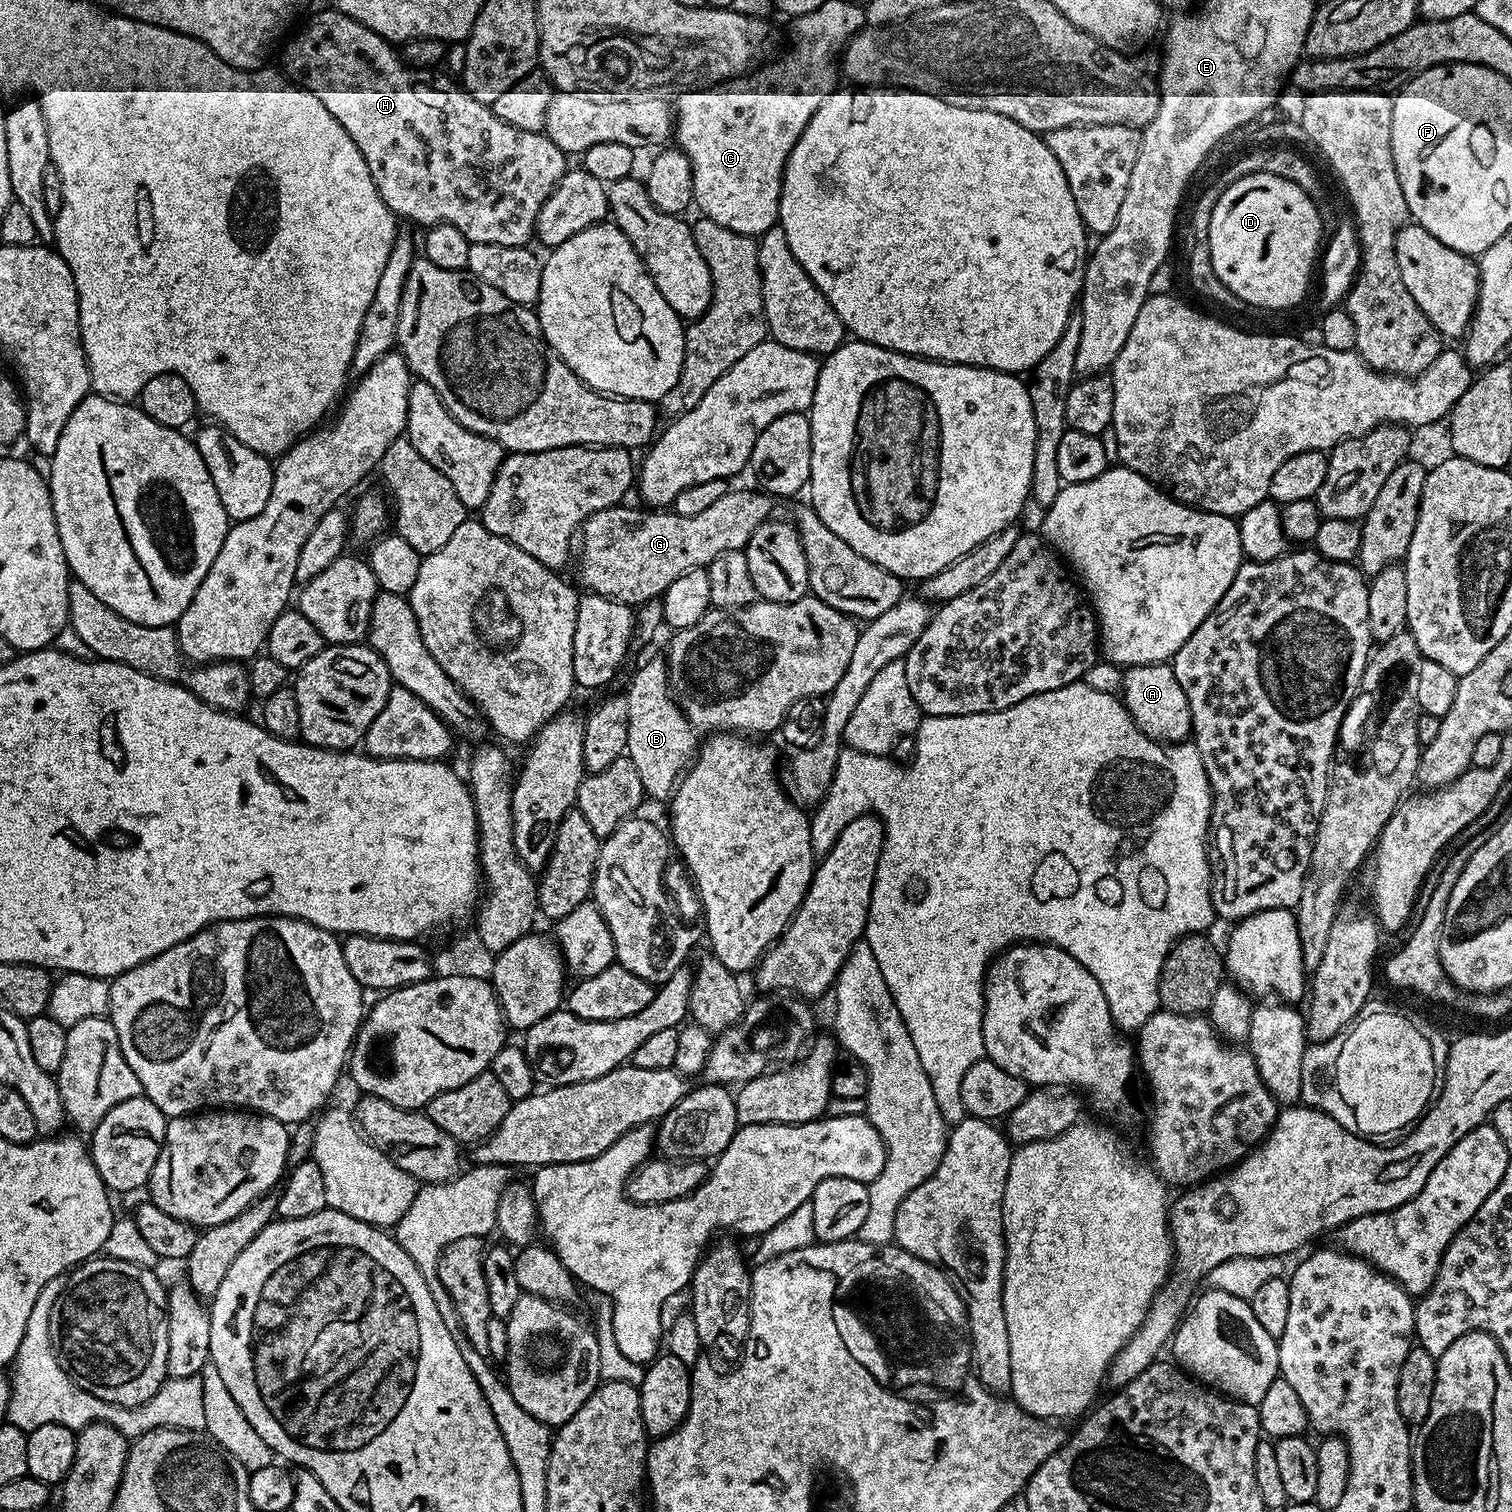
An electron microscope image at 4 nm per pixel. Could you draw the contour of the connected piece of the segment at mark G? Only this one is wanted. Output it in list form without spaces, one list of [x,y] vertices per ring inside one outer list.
[[[729,490],[722,494],[722,498],[718,498],[718,502],[714,502],[714,506],[702,510],[702,514],[694,514],[694,518],[678,516],[672,510],[645,510],[643,507],[640,509],[617,506],[598,510],[584,521],[578,536],[581,584],[579,587],[629,606],[639,606],[648,600],[663,597],[664,591],[668,589],[670,582],[674,582],[674,578],[682,578],[682,574],[686,574],[692,568],[707,568],[723,552],[747,549],[754,530],[758,530],[758,526],[762,526],[765,520],[773,515],[773,497],[763,491],[755,491]]]

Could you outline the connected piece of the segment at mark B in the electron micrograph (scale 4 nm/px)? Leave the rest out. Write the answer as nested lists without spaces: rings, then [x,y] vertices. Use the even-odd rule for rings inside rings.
[[[663,659],[648,660],[633,674],[626,707],[630,710],[626,755],[638,766],[645,797],[667,801],[698,751],[698,736],[668,687],[668,665]]]

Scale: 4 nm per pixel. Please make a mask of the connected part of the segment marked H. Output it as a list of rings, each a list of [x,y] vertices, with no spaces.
[[[335,10],[327,11],[310,17],[308,25],[301,32],[293,34],[292,41],[284,48],[285,69],[283,68],[283,71],[291,83],[299,84],[300,87],[312,92],[314,98],[318,98],[318,102],[322,102],[322,106],[326,106],[326,110],[330,110],[330,114],[334,114],[334,118],[338,118],[342,130],[346,130],[346,134],[350,134],[350,138],[354,138],[354,146],[358,146],[358,150],[362,150],[362,158],[366,158],[366,166],[370,166],[374,186],[378,186],[378,194],[382,198],[382,202],[386,202],[386,206],[392,211],[393,216],[397,218],[409,216],[414,223],[424,224],[423,226],[442,223],[458,226],[458,230],[462,230],[462,234],[468,239],[469,244],[525,247],[529,243],[528,239],[530,241],[533,239],[538,210],[542,210],[542,202],[546,202],[546,198],[550,198],[556,184],[564,177],[566,153],[558,146],[554,146],[554,142],[550,142],[550,138],[543,132],[518,130],[514,126],[502,122],[502,118],[498,118],[492,113],[489,105],[478,102],[457,81],[455,84],[450,77],[443,76],[440,70],[413,68],[411,64],[404,63],[401,53],[397,49],[395,52],[392,49],[395,47],[389,41],[379,36],[374,30],[362,26],[362,22]]]

